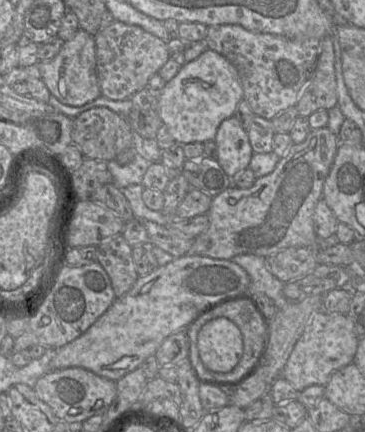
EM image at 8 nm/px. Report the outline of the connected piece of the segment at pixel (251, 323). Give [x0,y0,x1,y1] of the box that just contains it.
[191,296,264,379]

